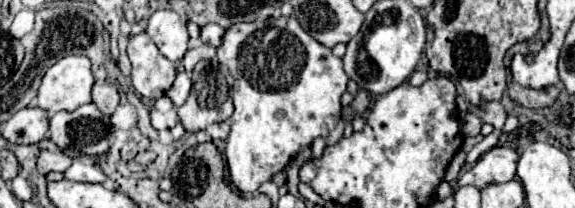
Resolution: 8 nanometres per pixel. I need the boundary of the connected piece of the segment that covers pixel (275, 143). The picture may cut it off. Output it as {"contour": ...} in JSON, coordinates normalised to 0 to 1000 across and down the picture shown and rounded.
{"contour":[[[487,77],[483,96],[477,96],[473,125],[459,125],[459,135],[445,135],[442,106],[438,106],[438,115],[417,106],[417,115],[400,125],[400,135],[393,144],[393,163],[390,163],[386,221],[379,231],[379,288],[383,288],[383,308],[390,308],[390,317],[400,337],[400,356],[403,356],[403,375],[407,375],[407,442],[403,442],[403,471],[407,471],[407,548],[403,548],[403,567],[400,567],[403,625],[400,625],[397,673],[393,673],[393,760],[397,760],[400,856],[403,856],[403,885],[407,885],[417,923],[445,923],[445,913],[452,904],[452,885],[473,865],[477,837],[490,827],[490,817],[501,798],[501,779],[508,769],[511,740],[518,740],[518,731],[529,721],[529,712],[539,712],[550,663],[570,654],[570,635],[584,615],[584,596],[591,587],[591,558],[595,558],[591,462],[595,462],[598,433],[602,433],[605,365],[602,365],[602,346],[598,346],[598,327],[595,327],[595,288],[584,279],[574,231],[553,212],[553,202],[518,115],[518,96],[515,96],[511,77]]]}

